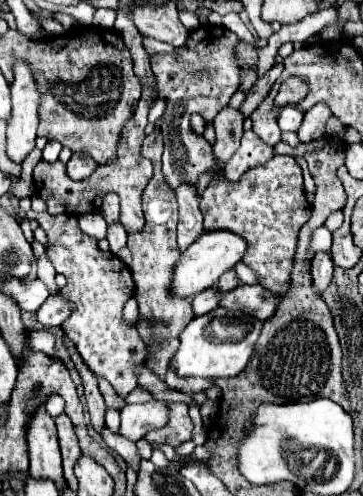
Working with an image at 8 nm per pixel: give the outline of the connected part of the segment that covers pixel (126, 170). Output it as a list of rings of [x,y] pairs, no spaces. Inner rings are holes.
[[[143,85],[143,93],[135,107],[135,113],[123,129],[123,139],[119,141],[117,161],[111,165],[99,165],[97,171],[87,181],[71,181],[65,173],[65,167],[61,167],[63,165],[61,161],[53,163],[55,167],[49,167],[49,169],[47,169],[47,165],[51,165],[51,163],[45,163],[45,161],[37,163],[37,167],[33,169],[33,181],[37,187],[37,195],[47,203],[47,213],[51,213],[51,215],[89,213],[89,211],[95,211],[101,207],[101,201],[107,193],[115,193],[121,199],[121,223],[123,223],[125,231],[127,233],[143,231],[145,217],[143,217],[143,209],[141,209],[141,195],[153,176],[153,165],[147,157],[141,155],[141,147],[143,147],[143,139],[145,139],[147,115],[149,115],[153,97],[155,97],[153,85]],[[77,209],[83,209],[83,211],[77,211]]]

